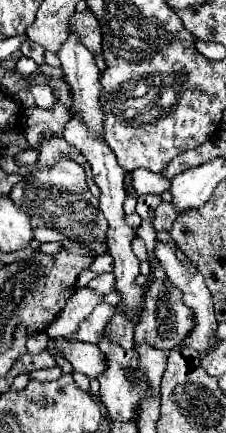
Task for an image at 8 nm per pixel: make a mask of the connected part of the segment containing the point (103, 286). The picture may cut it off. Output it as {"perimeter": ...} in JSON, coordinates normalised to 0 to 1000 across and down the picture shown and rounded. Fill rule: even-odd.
{"perimeter":[[[438,633],[420,647],[394,651],[394,665],[438,679],[482,679],[500,670],[500,633]]]}

